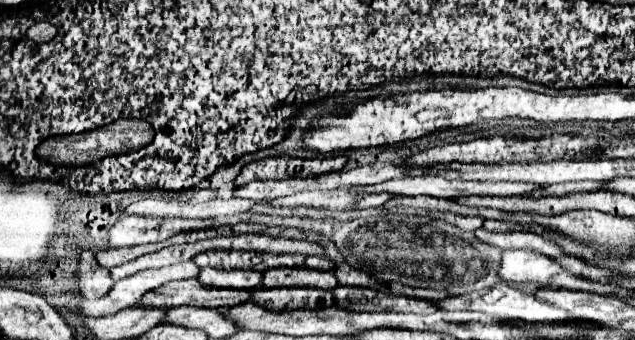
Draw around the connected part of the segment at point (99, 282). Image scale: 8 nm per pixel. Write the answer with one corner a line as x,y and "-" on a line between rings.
84,250
78,258
78,272
76,272
76,284
84,298
102,298
110,286
114,286
110,272
98,262
94,262
94,252

